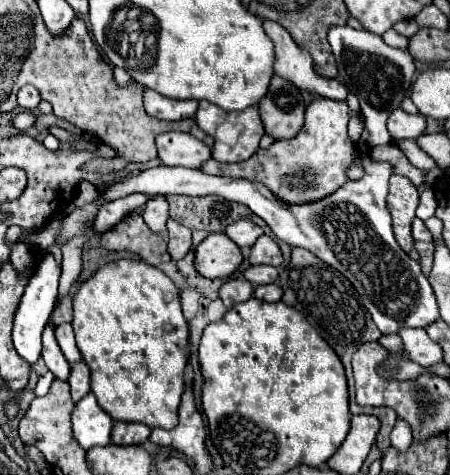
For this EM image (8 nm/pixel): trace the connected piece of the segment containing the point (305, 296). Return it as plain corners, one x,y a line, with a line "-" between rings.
293,248
293,256
291,256
289,266
285,270
281,270
279,286
283,288
283,302
287,306
293,306
295,310
303,312
307,316
307,320
317,328
317,332
339,354
347,377
350,412
352,415
367,412
367,414
373,414
373,416
379,418
381,430
377,434
377,446
379,446
381,452
387,452
387,448
391,446
389,434
391,434
391,430
395,428
395,422
397,422
395,410
389,410
385,406
363,408
355,401
355,380
351,366
353,352
361,344
377,340
381,336
381,332
377,330
377,326
369,318
369,312
361,306
361,298
359,298
357,290
353,288
353,284
347,278
341,276
341,272
333,270
329,264
325,264
323,260
319,260
315,254
311,254
305,248

